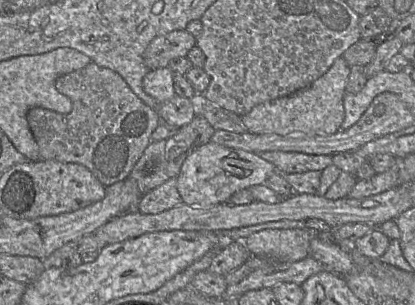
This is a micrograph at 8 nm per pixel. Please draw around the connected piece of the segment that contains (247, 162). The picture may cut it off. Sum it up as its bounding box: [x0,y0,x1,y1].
[176,141,275,207]

